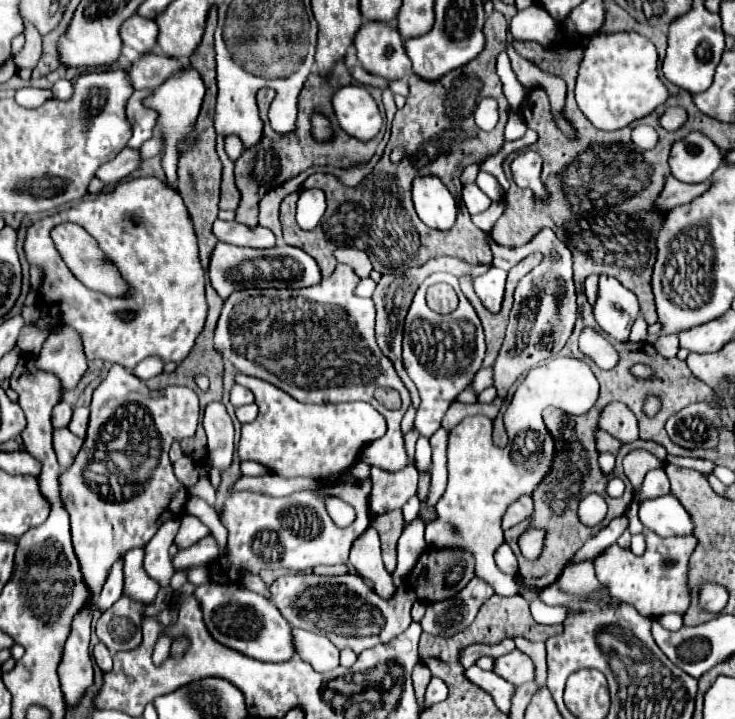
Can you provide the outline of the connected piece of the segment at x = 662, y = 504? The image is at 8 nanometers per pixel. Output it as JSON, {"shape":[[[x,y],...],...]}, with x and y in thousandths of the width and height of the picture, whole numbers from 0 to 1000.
{"shape":[[[903,688],[893,697],[873,697],[868,716],[873,730],[898,747],[941,744],[941,725],[917,688]]]}

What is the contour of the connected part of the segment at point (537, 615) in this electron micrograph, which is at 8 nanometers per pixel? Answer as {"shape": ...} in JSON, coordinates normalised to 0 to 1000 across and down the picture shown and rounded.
{"shape":[[[724,830],[721,853],[727,864],[737,869],[756,869],[756,866],[765,866],[770,858],[770,850],[765,844],[746,844],[735,836],[735,830]]]}

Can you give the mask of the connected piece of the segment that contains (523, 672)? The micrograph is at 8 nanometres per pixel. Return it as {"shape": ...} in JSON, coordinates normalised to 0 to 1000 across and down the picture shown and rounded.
{"shape":[[[699,903],[691,911],[672,917],[672,933],[697,950],[713,950],[727,942],[727,925],[721,914],[716,914],[710,905]]]}

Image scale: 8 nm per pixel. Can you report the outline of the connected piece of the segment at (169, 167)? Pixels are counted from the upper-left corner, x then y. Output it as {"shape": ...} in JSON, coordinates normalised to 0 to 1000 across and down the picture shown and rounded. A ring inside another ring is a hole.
{"shape":[[[250,88],[245,96],[239,96],[239,102],[234,102],[234,107],[229,107],[229,113],[223,113],[223,118],[218,118],[204,135],[196,138],[196,146],[201,146],[204,152],[210,152],[215,157],[212,166],[212,182],[220,188],[223,193],[223,207],[220,207],[220,235],[226,241],[229,257],[237,257],[239,252],[239,224],[245,218],[245,199],[250,193],[256,193],[256,185],[261,182],[261,174],[267,171],[275,138],[278,138],[278,113],[272,107],[272,102],[267,102],[267,96],[261,96],[259,88]]]}

